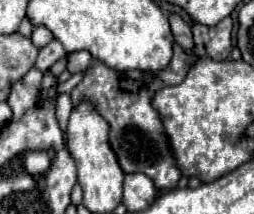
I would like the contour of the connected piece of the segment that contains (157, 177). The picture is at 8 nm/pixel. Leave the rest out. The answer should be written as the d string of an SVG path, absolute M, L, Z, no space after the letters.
M173 43L171 63L161 71L143 71L145 75L143 81L129 79L125 73L115 71L101 61L95 61L85 71L81 83L71 91L73 107L89 99L93 107L99 111L99 115L109 123L109 145L115 151L123 173L143 173L149 179L153 179L159 189L165 189L165 191L177 187L181 179L181 171L177 167L177 161L175 161L169 137L163 129L161 117L153 109L151 99L161 87L179 85L187 77L191 65L203 55L205 55L205 49L201 45L195 47L193 53L185 53L177 43Z

